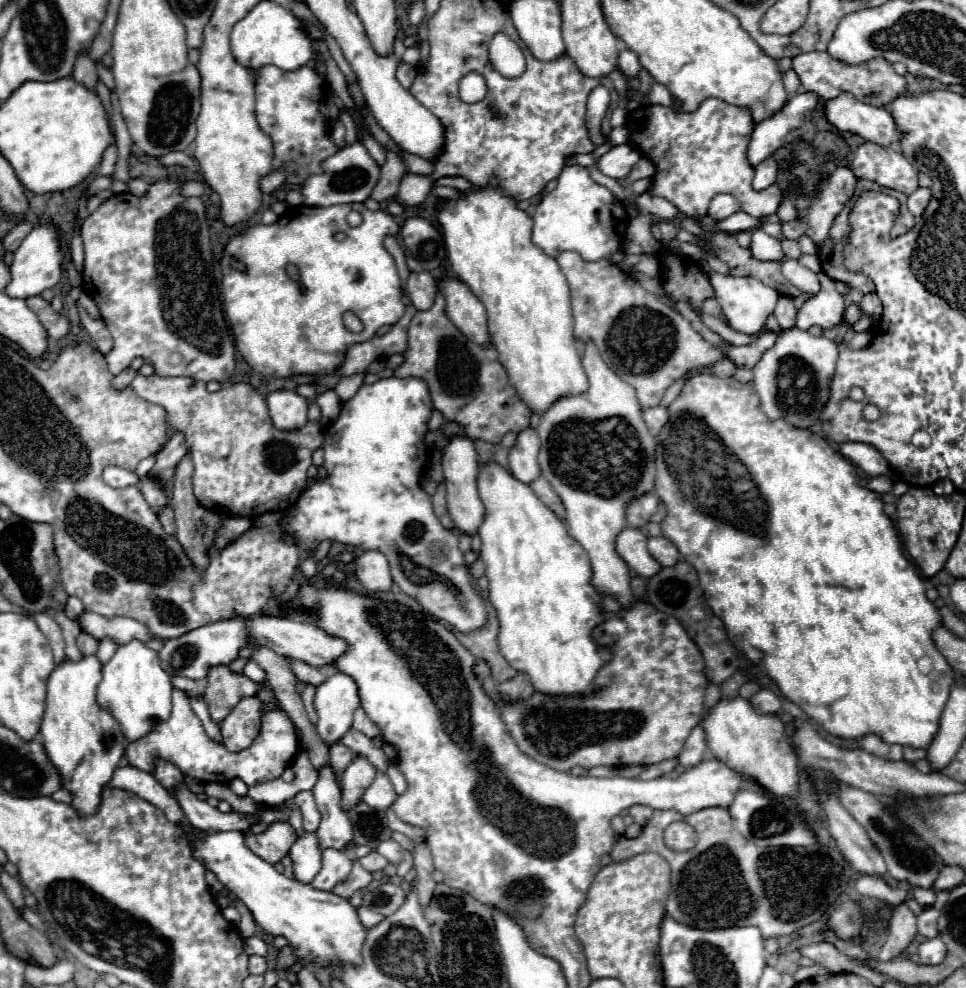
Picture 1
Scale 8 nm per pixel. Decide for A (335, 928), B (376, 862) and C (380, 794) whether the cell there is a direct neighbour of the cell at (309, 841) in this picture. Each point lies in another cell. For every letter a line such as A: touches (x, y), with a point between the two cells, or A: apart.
A: touches (299, 881)
B: apart
C: apart

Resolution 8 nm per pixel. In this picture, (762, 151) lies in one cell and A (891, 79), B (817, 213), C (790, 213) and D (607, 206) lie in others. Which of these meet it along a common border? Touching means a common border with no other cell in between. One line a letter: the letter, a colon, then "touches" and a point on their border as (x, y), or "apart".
A: touches (814, 93)
B: apart
C: apart
D: apart

